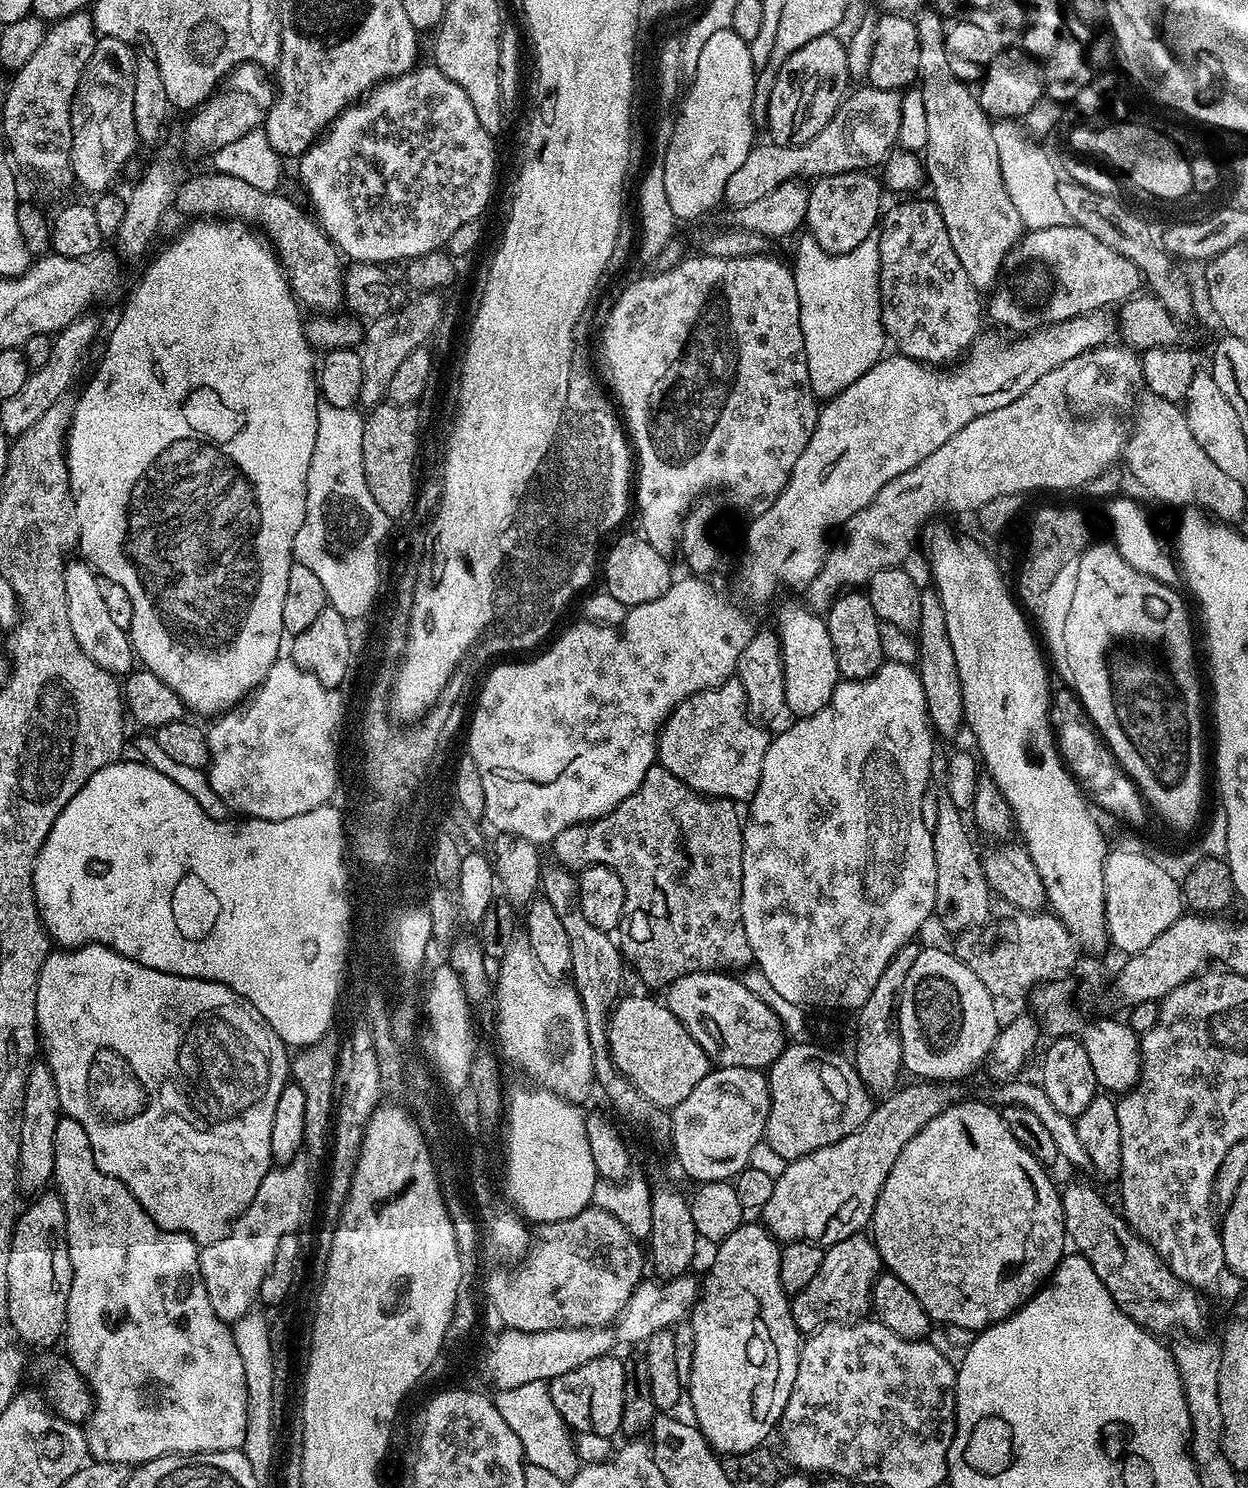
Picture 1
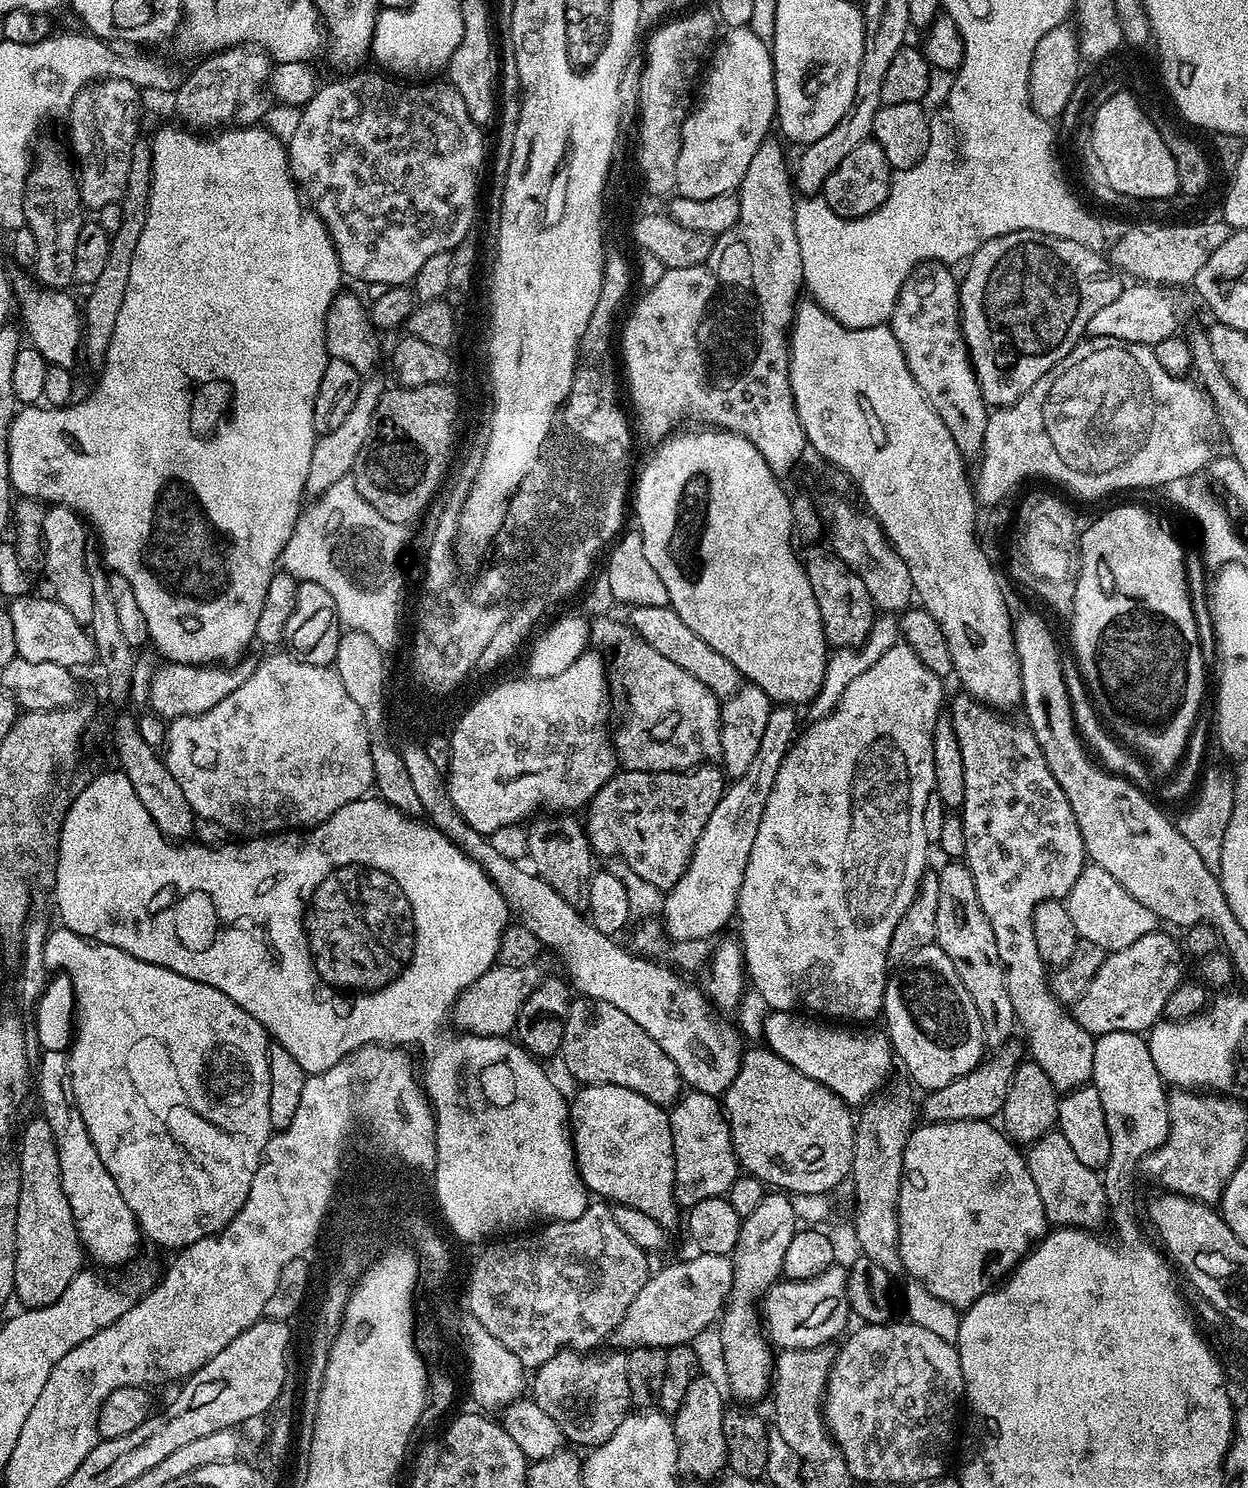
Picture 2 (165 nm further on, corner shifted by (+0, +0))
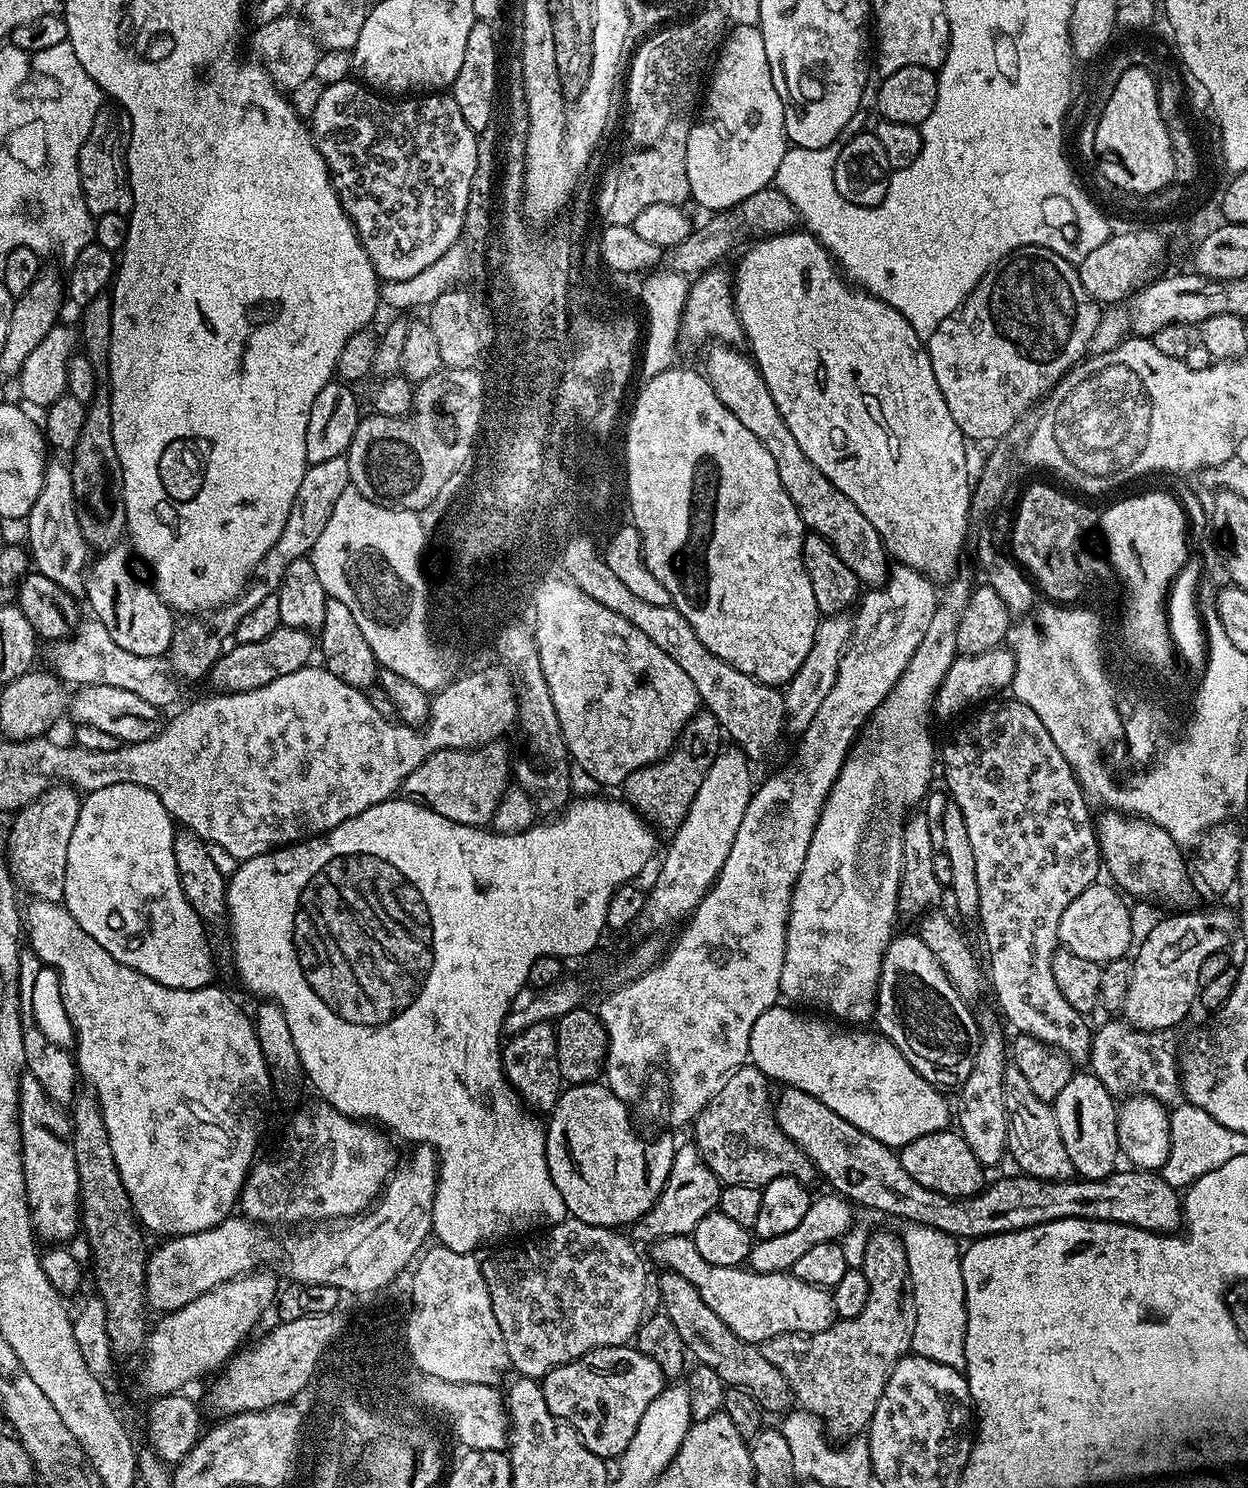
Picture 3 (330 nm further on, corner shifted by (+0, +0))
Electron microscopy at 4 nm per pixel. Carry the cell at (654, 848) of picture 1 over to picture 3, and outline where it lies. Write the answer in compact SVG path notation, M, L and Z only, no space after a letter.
M707 710L697 711L687 726L680 731L680 739L672 745L671 752L662 760L639 768L624 779L623 799L631 804L649 824L657 829L665 828L671 834L686 818L688 807L694 802L694 794L706 778L706 770L722 751L722 729L720 723Z

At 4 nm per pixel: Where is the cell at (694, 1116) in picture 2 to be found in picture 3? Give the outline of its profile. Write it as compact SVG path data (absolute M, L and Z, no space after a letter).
M681 1143L674 1154L670 1174L652 1204L652 1209L631 1225L631 1239L636 1242L654 1242L663 1236L691 1236L706 1214L717 1211L716 1203L721 1187L720 1179L710 1170L710 1166L706 1166L695 1143Z

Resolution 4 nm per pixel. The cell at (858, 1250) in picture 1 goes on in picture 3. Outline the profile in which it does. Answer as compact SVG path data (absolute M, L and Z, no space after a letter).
M663 1236L651 1248L653 1258L664 1264L660 1266L682 1274L702 1294L702 1302L746 1342L759 1345L761 1340L783 1332L817 1332L834 1322L831 1291L802 1282L791 1271L754 1272L747 1266L714 1266L698 1254L691 1236Z

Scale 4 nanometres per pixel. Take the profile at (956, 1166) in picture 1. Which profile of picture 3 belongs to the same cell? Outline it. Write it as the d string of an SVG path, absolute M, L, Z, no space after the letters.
M956 1130L928 1132L925 1136L914 1138L899 1149L898 1155L910 1178L922 1182L922 1186L932 1188L944 1196L971 1196L979 1192L985 1183L985 1169L980 1160L974 1158L974 1150L970 1150L970 1146Z

